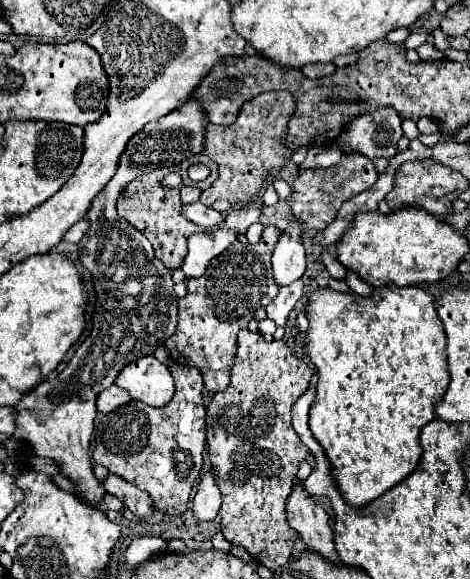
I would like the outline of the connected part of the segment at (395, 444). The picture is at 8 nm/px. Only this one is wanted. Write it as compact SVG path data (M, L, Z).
M329 287L325 289L317 289L313 291L313 295L309 297L307 303L307 311L309 311L309 333L307 333L307 351L311 351L311 363L315 365L317 373L319 373L319 383L317 383L317 397L311 405L309 411L309 429L313 433L313 437L319 441L319 445L323 447L327 461L331 463L331 477L337 485L337 489L341 491L343 499L351 505L351 507L363 507L367 503L371 503L373 499L381 497L385 491L389 491L391 487L395 487L397 483L401 483L411 471L415 471L419 459L421 459L421 443L419 443L419 433L425 427L427 421L433 421L435 415L435 403L439 403L447 391L449 385L449 369L447 369L447 355L445 355L445 331L441 325L441 319L437 317L437 309L435 309L435 299L431 293L423 291L421 287L381 287L375 289L371 297L359 297L359 295L343 295L337 293Z

